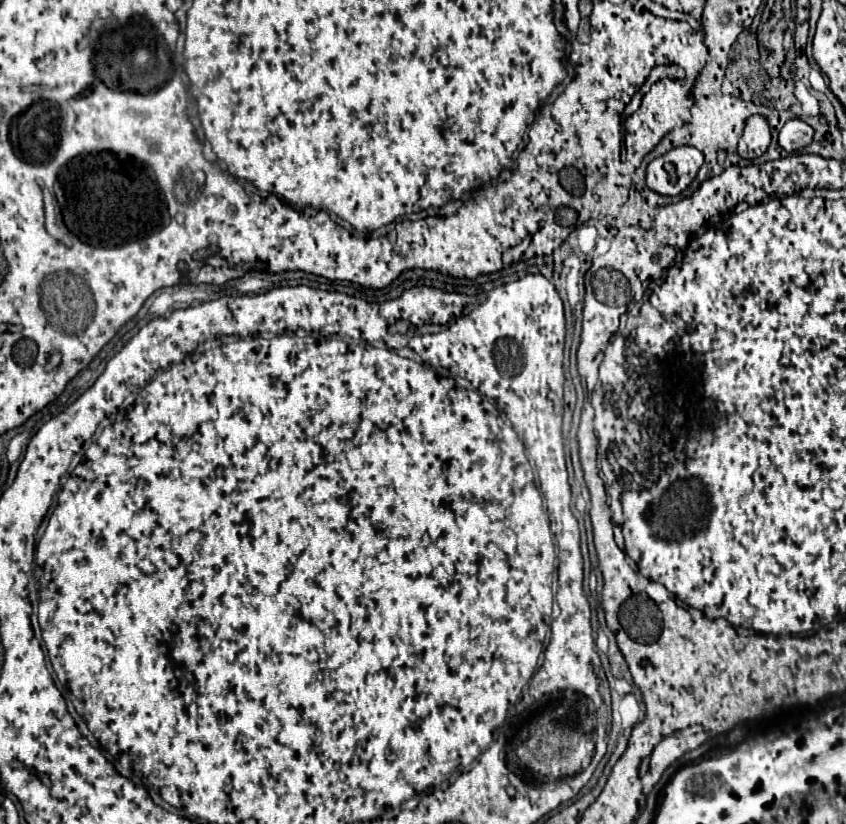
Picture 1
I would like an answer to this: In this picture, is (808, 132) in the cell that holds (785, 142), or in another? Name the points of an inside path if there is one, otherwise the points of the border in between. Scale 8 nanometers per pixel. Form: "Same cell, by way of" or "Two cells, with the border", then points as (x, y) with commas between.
Same cell, by way of (793, 128)

